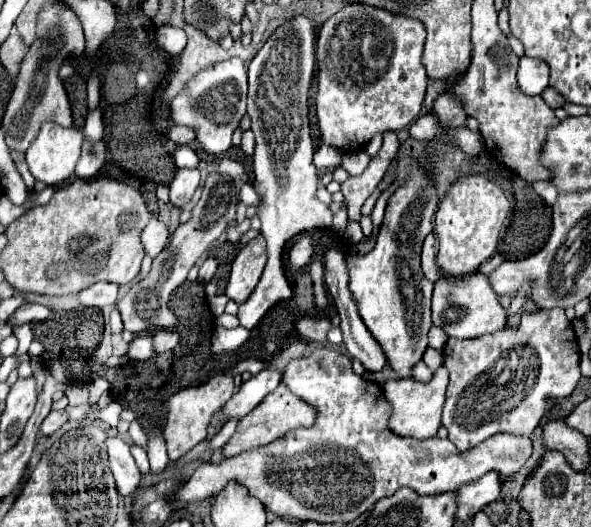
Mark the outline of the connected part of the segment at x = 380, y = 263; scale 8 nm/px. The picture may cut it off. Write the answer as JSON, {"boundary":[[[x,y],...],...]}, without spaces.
{"boundary":[[[418,158],[410,162],[406,184],[402,184],[388,200],[384,222],[372,252],[362,258],[348,258],[350,292],[356,300],[358,314],[372,338],[380,344],[388,364],[398,378],[412,378],[412,368],[422,360],[428,348],[430,298],[432,282],[424,280],[420,270],[420,250],[426,234],[434,230],[432,216],[438,208],[438,194],[430,186],[430,174],[422,170]]]}

